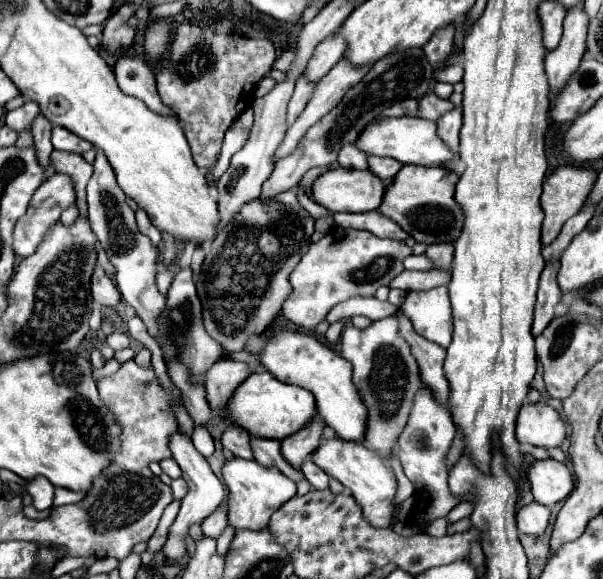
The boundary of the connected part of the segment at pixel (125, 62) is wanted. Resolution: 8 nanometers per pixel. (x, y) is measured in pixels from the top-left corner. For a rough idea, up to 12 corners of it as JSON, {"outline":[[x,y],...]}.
{"outline":[[134,54],[116,60],[122,92],[140,98],[152,112],[174,116],[156,92],[154,74]]}

